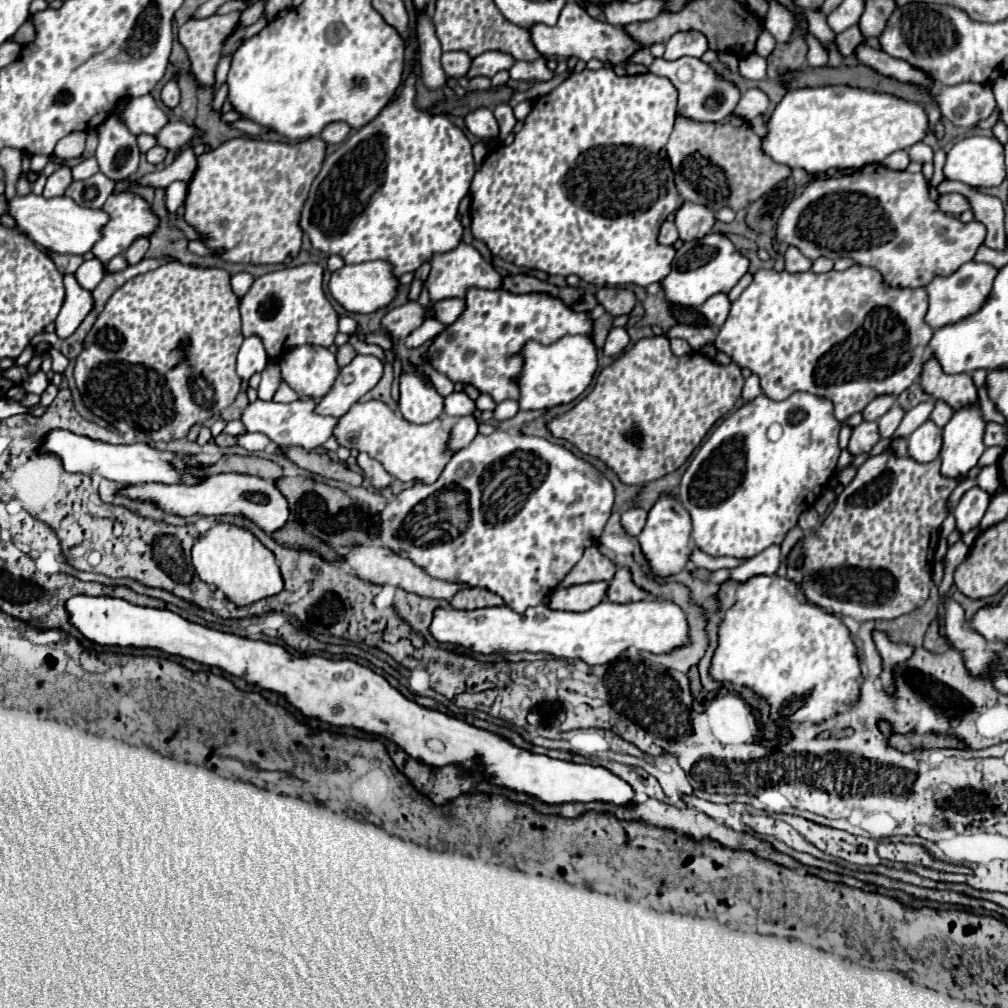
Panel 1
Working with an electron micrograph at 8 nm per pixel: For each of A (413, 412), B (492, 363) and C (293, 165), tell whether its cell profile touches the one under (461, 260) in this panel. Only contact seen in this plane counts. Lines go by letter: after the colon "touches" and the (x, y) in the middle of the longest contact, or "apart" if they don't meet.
A: apart
B: touches (481, 288)
C: apart

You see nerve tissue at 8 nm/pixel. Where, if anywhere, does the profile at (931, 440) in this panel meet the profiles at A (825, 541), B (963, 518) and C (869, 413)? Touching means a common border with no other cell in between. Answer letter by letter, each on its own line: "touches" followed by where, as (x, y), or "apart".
A: touches (921, 462)
B: apart
C: apart

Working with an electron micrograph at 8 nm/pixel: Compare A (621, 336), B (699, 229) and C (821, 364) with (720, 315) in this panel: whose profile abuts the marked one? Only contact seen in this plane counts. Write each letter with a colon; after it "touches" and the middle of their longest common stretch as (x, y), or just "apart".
A: apart
B: apart
C: touches (727, 316)

